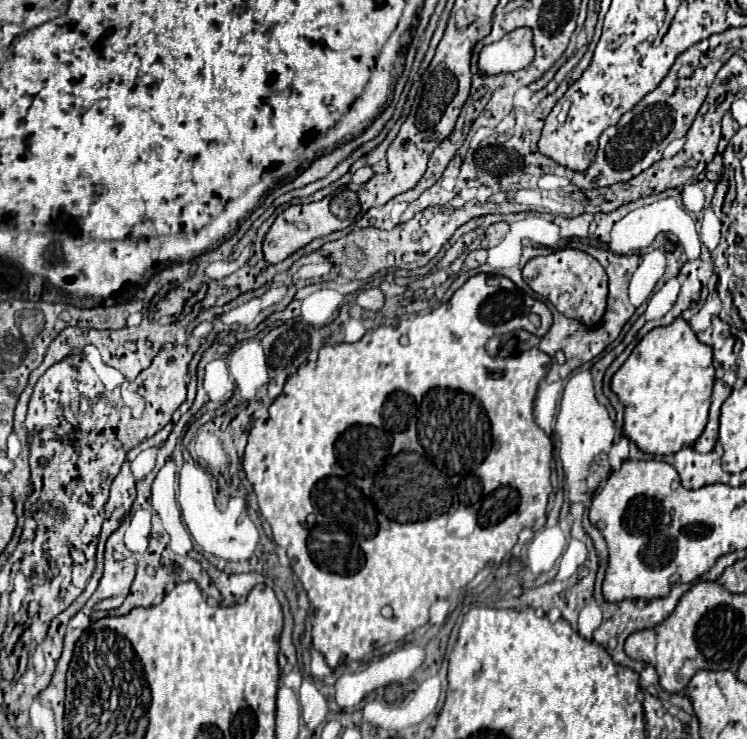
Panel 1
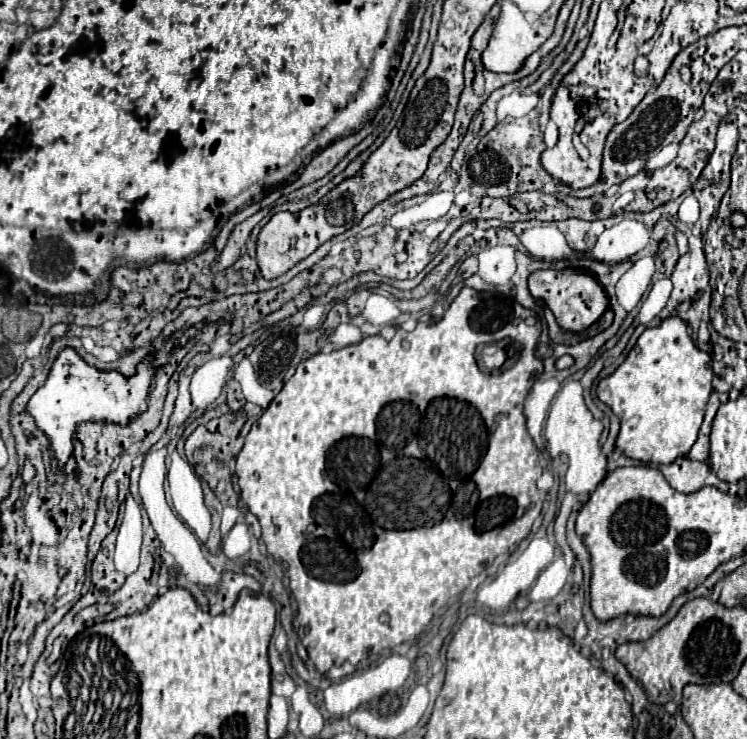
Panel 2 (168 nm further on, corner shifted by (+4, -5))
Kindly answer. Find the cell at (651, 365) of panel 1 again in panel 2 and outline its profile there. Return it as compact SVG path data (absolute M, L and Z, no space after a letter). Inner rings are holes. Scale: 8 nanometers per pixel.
M670 316L660 326L646 328L626 360L610 376L602 378L596 388L598 400L610 406L622 424L616 438L616 448L628 458L640 460L644 464L668 464L678 456L686 456L696 442L704 418L706 402L712 392L712 376L711 355L696 348L688 332L688 324L682 318Z

